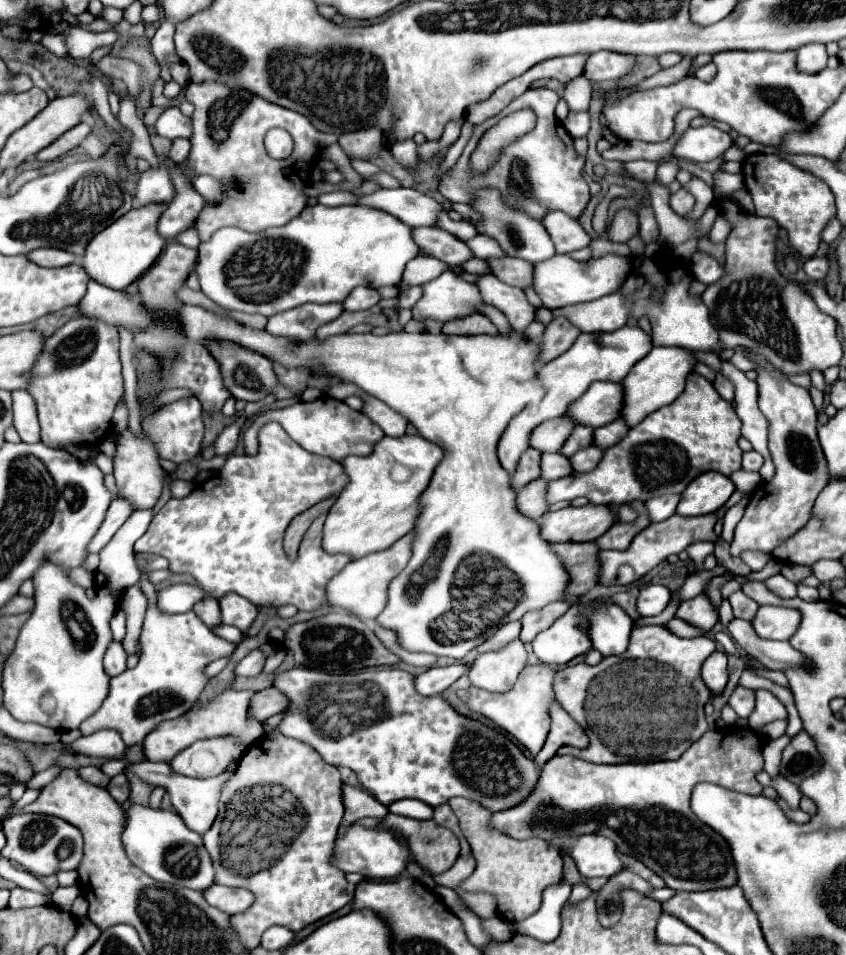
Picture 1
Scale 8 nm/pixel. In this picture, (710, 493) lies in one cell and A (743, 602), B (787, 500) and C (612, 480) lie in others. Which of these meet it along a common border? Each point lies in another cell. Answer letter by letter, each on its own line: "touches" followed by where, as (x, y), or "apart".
A: apart
B: apart
C: touches (701, 473)

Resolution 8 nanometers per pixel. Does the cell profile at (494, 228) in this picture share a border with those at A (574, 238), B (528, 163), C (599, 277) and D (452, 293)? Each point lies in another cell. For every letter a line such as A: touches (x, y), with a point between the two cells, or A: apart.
A: touches (549, 236)
B: touches (505, 203)
C: touches (545, 259)
D: apart

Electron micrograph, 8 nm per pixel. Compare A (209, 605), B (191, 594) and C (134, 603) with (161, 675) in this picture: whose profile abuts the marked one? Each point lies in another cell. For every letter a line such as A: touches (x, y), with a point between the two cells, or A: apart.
A: touches (201, 619)
B: touches (165, 613)
C: touches (146, 610)

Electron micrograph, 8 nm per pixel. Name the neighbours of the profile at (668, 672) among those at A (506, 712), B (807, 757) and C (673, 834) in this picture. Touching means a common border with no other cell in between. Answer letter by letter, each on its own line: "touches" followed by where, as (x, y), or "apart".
A: touches (553, 683)
B: apart
C: touches (633, 761)

